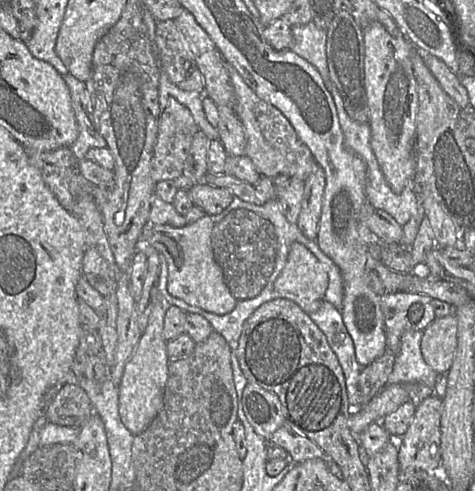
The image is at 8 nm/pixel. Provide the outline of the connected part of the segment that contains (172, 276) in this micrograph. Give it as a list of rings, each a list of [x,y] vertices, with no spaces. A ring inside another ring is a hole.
[[[210,215],[184,227],[175,228],[168,225],[149,225],[141,244],[148,243],[162,254],[168,266],[167,290],[173,297],[185,301],[191,306],[199,307],[217,315],[230,313],[237,300],[231,295],[223,277],[223,271],[215,261],[211,246],[211,234],[214,228]]]

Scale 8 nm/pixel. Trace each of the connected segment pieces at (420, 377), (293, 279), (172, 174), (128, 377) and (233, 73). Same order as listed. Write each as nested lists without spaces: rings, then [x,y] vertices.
[[[407,331],[402,335],[400,350],[395,356],[387,385],[414,383],[434,389],[436,381],[444,376],[425,362],[420,349],[422,334],[423,331]]]
[[[294,242],[274,288],[292,293],[306,302],[315,302],[324,301],[328,283],[323,264],[306,246]]]
[[[170,98],[167,107],[159,116],[157,138],[150,163],[154,182],[174,180],[183,174],[190,145],[198,130],[190,110],[174,98]]]
[[[158,296],[149,316],[146,329],[142,332],[138,345],[124,367],[119,383],[118,411],[123,425],[137,436],[142,433],[157,416],[163,406],[163,395],[168,379],[167,342],[163,338],[164,316],[169,304]]]
[[[226,62],[226,66],[235,94],[235,110],[245,133],[245,155],[261,176],[285,175],[305,181],[317,165],[307,145],[281,111],[259,98],[232,65]]]

